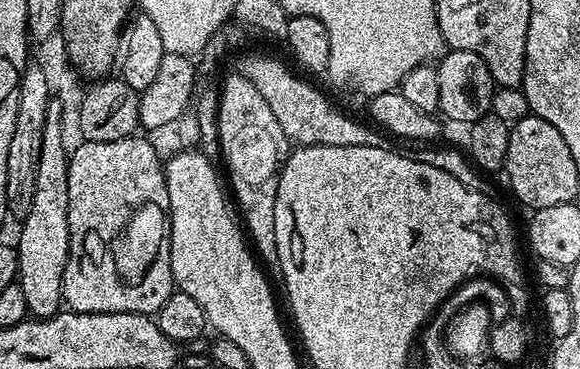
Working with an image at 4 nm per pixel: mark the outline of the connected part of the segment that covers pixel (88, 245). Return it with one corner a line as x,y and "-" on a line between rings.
130,137
128,139
120,139
119,141
107,141
106,143
91,143
88,141
78,142
77,148
72,148
69,157
69,176
67,177
67,197
69,198
69,216
67,217
67,225
69,226
69,256
67,257
67,265
63,269
63,289
61,297
64,306
71,311
82,311
83,313
139,313
140,315
152,316
163,305
163,301
167,301
167,297
171,297
175,290
173,274
171,273
171,253
169,252
169,198
167,197
167,185
165,184
165,168
163,166
162,156
157,156
157,151
145,139
137,139
138,137

